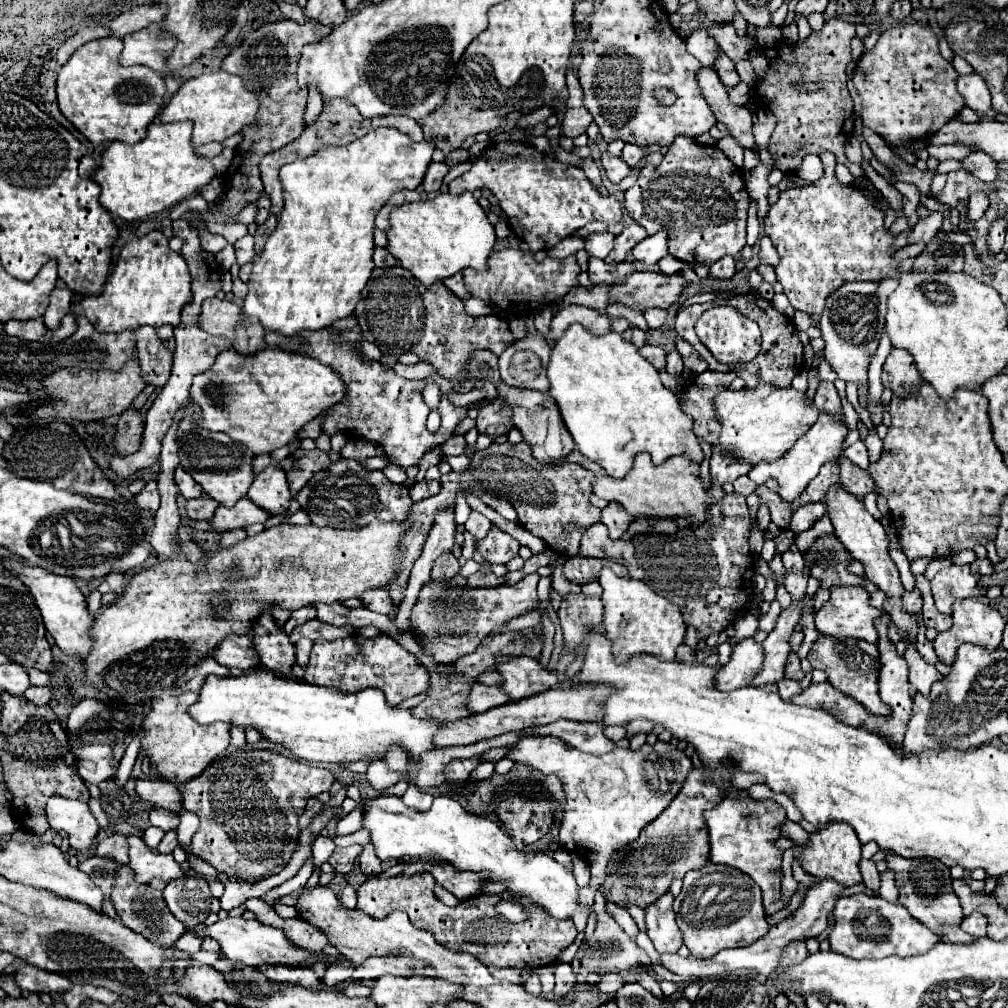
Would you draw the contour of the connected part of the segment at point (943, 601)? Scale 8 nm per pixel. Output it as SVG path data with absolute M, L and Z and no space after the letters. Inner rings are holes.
M950 564L942 568L932 580L932 596L936 602L936 608L944 614L948 614L948 600L956 598L978 598L986 594L986 588L978 588L978 574L970 570L968 564L956 566Z

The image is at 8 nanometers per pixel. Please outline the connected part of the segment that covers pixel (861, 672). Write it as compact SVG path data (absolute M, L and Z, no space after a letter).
M820 636L808 654L808 660L814 668L820 668L828 674L828 682L838 688L842 694L860 702L868 712L888 714L890 708L878 696L878 648L866 640L830 640L830 636Z

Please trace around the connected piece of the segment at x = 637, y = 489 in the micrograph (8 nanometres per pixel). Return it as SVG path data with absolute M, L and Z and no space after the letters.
M642 452L634 456L632 470L624 476L624 480L612 478L608 474L594 474L592 492L608 502L618 502L632 516L684 516L690 518L692 526L706 520L706 508L712 504L706 488L700 482L700 466L692 464L684 456L670 456L660 466L650 460L650 454Z

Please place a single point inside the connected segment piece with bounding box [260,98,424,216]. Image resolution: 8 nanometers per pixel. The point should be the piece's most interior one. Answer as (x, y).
(339, 124)

